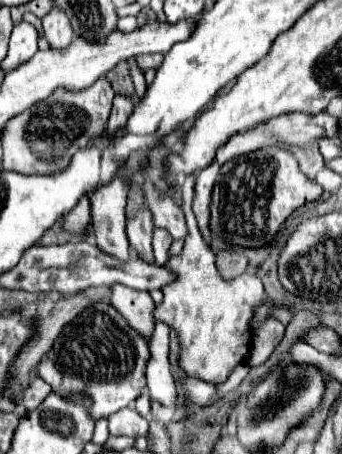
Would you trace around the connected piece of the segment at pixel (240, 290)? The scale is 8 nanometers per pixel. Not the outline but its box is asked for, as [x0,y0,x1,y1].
[154,175,264,383]

